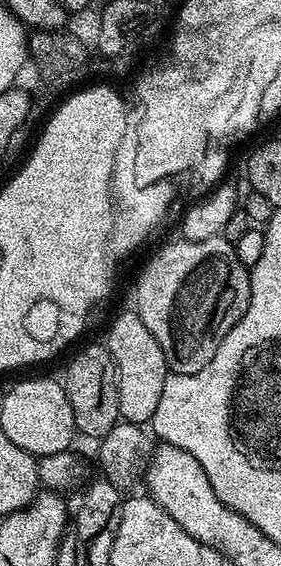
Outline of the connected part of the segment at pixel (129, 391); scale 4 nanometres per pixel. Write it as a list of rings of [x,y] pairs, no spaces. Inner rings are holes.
[[[135,312],[120,314],[108,330],[106,345],[116,365],[116,387],[120,417],[126,422],[151,423],[154,412],[158,412],[158,400],[162,400],[162,388],[170,373],[166,356],[158,348],[158,340],[150,336],[150,328],[142,324]]]

